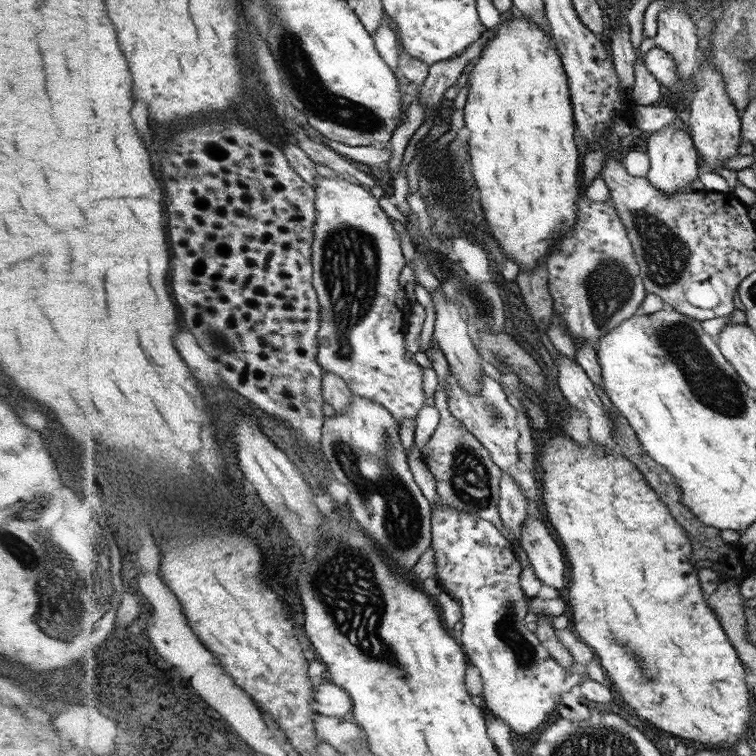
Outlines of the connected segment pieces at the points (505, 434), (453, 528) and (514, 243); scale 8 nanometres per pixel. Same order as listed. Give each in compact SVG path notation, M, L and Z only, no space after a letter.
M449 370L446 383L448 383L447 399L450 413L462 422L468 432L476 436L482 446L490 453L494 464L497 464L503 473L510 473L516 479L520 492L525 495L529 504L527 506L528 516L540 519L540 514L537 511L538 506L535 506L535 502L538 500L538 486L534 486L534 475L532 478L519 478L519 474L516 474L516 470L518 470L518 448L516 448L516 444L518 444L518 428L516 428L518 412L516 412L516 408L512 408L508 404L506 394L502 392L500 384L494 378L482 376L480 394L473 395L460 387L458 380L452 375Z
M438 496L431 518L431 549L435 554L435 576L441 582L443 590L460 603L463 629L458 632L458 637L467 651L468 662L479 670L486 708L492 716L504 720L512 732L521 737L528 736L538 726L546 726L558 716L556 700L552 698L552 694L568 692L570 688L580 684L583 681L581 669L560 666L560 663L548 654L547 647L534 636L534 632L526 628L524 618L528 616L530 597L526 598L520 588L520 562L516 560L510 541L502 536L499 527L478 515L447 507Z
M512 8L511 13L514 18L502 19L499 27L491 31L489 37L485 37L484 48L480 58L477 58L476 64L469 75L469 90L467 101L464 108L464 120L466 133L469 136L468 144L470 146L470 162L472 163L472 174L474 180L480 189L480 204L483 214L488 221L488 226L494 238L498 240L505 254L510 254L522 271L531 271L535 269L542 260L546 260L554 253L555 246L567 237L568 233L575 230L575 222L578 221L578 196L580 196L580 182L578 182L578 164L580 164L580 154L578 146L574 140L574 117L572 116L571 85L568 82L567 71L560 58L558 47L553 38L540 30L540 26L534 26L525 14L518 9Z

